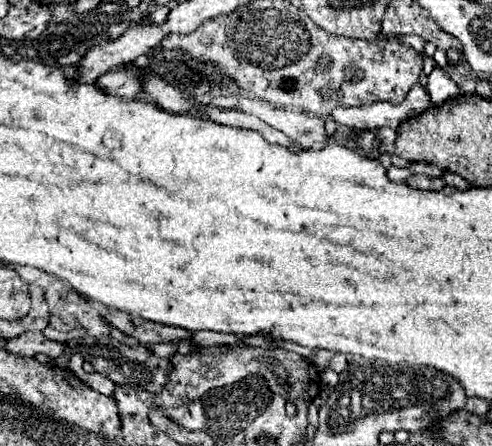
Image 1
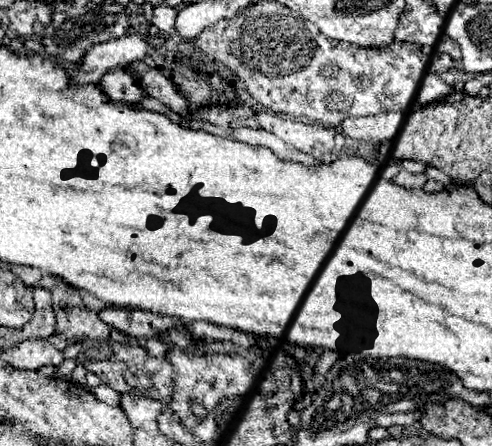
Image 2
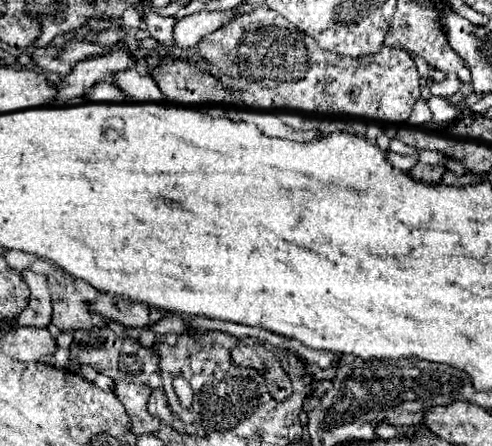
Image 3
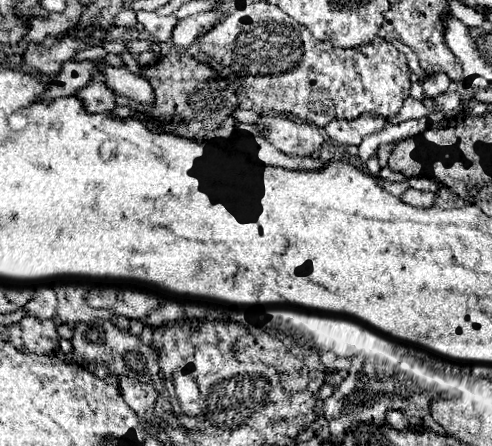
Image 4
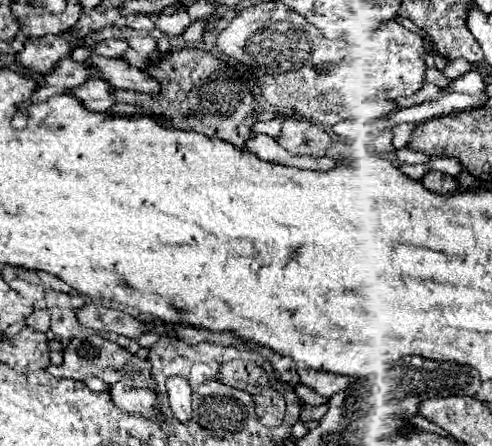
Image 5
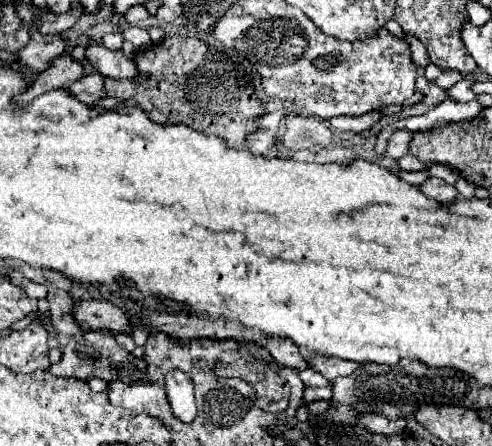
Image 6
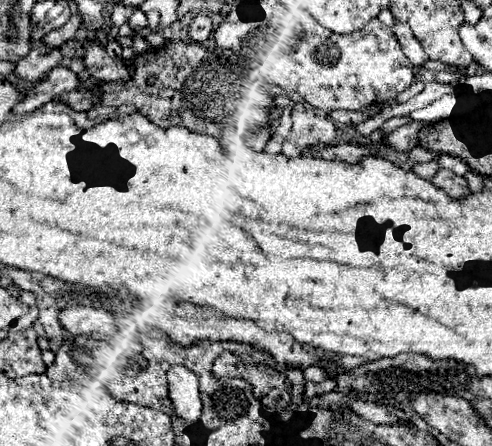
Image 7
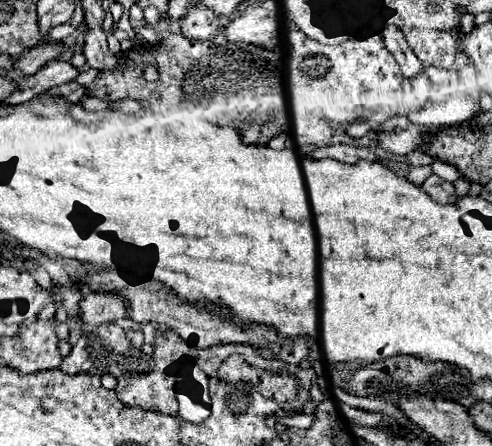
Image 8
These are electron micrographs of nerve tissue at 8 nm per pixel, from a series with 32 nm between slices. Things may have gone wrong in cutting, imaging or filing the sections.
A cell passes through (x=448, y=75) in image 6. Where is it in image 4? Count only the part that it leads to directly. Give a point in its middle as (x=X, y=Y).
(x=435, y=86)

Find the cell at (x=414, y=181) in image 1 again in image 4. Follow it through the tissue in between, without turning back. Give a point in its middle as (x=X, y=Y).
(x=416, y=198)

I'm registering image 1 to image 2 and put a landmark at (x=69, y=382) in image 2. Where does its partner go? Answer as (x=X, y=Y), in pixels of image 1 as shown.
(x=65, y=370)

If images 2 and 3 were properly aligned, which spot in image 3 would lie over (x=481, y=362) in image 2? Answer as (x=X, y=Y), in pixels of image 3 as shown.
(x=490, y=363)

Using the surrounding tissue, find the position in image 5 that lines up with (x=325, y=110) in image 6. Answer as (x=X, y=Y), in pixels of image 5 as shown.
(x=327, y=116)

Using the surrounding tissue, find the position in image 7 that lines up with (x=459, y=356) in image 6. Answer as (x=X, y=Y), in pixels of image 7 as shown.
(x=461, y=349)

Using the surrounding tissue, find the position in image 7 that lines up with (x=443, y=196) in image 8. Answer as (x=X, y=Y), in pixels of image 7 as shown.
(x=460, y=192)

